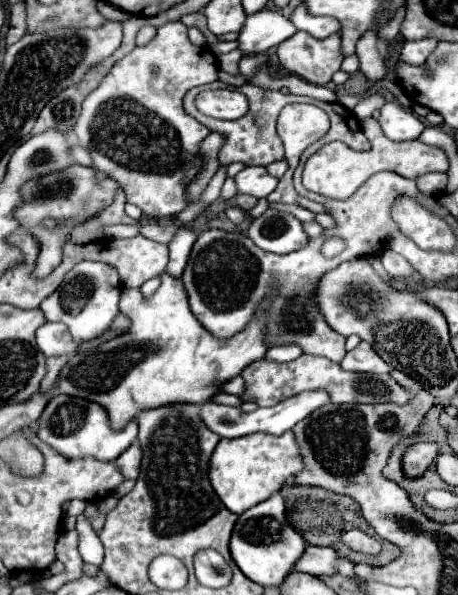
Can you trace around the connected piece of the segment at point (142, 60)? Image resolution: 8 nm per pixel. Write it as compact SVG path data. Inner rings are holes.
M175 21L161 25L147 45L135 47L129 55L117 61L103 83L83 101L81 117L73 129L79 145L89 149L99 171L121 181L127 203L137 205L147 217L173 217L187 207L185 185L197 175L197 169L201 169L201 161L197 161L197 145L209 129L183 109L183 97L189 89L213 81L217 81L215 55L209 49L195 47L187 37L187 27Z

